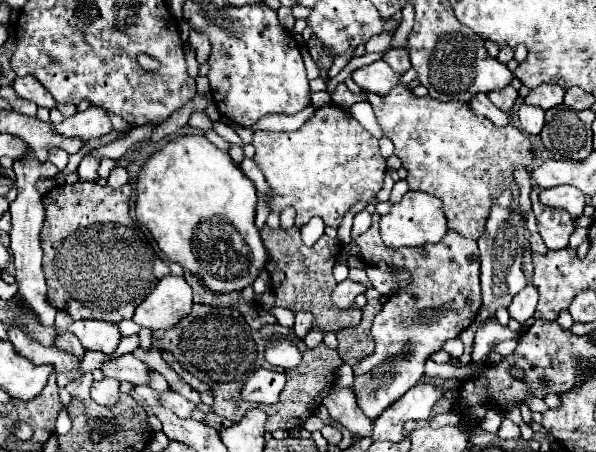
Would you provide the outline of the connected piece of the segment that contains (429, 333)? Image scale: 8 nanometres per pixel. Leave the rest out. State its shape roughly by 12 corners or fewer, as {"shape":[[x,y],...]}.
{"shape":[[373,224],[365,264],[413,274],[375,316],[373,356],[353,366],[375,420],[425,360],[475,322],[479,248],[387,248]]}

